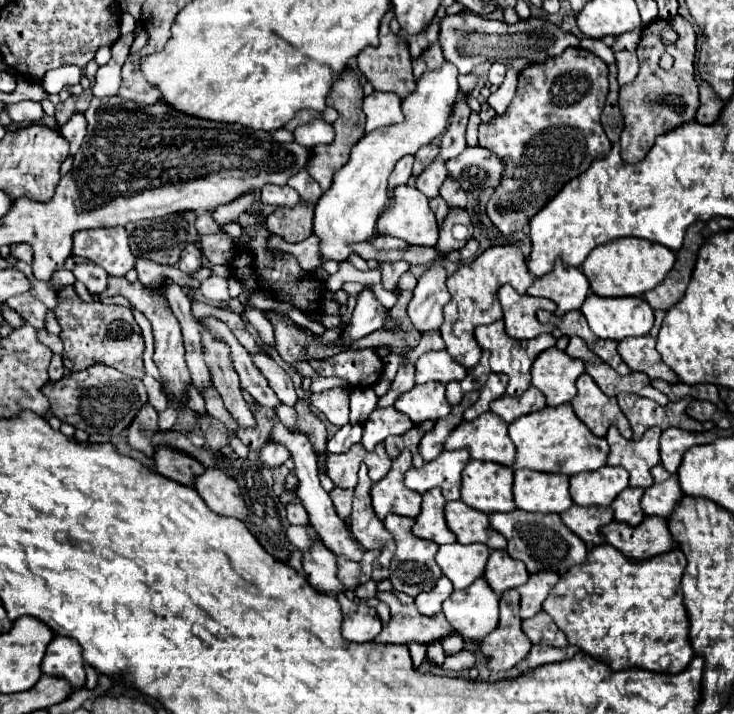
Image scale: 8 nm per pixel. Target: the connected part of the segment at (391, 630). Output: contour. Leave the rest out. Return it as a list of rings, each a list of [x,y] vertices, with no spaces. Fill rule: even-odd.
[[[378,593],[376,597],[390,607],[390,623],[374,639],[378,643],[432,643],[452,633],[442,613],[424,617],[414,611],[414,605],[402,605],[394,593]]]

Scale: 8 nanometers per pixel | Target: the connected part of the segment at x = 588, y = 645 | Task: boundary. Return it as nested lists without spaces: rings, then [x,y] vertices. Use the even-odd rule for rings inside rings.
[[[602,543],[602,547],[588,551],[582,567],[560,577],[544,601],[544,611],[566,633],[570,645],[604,661],[614,671],[638,667],[656,673],[680,673],[694,657],[680,589],[684,567],[686,557],[680,549],[634,561]]]

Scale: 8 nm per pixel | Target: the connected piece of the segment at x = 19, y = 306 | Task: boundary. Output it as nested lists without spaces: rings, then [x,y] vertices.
[[[26,291],[26,293],[20,293],[20,295],[16,295],[16,297],[10,297],[10,299],[6,301],[6,305],[10,305],[12,309],[16,309],[16,311],[26,319],[26,323],[34,325],[36,331],[46,329],[46,327],[44,327],[44,319],[46,319],[48,307],[46,307],[40,299],[36,299],[36,297],[32,295],[32,291]]]

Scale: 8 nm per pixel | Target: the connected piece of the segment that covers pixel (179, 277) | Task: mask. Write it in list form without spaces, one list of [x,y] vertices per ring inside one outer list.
[[[138,259],[136,271],[138,271],[138,279],[146,283],[151,291],[159,291],[164,278],[170,278],[180,286],[187,285],[195,289],[200,287],[200,281],[192,279],[177,267],[158,265],[152,263],[150,259]]]

